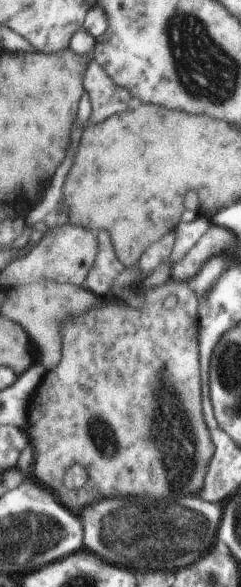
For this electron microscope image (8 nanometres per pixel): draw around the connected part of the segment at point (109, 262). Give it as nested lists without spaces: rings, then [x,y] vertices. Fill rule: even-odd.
[[[101,231],[99,238],[100,254],[98,254],[98,260],[89,274],[85,287],[103,297],[110,292],[115,292],[112,286],[126,269],[126,264],[120,260],[120,256],[116,252],[115,239],[112,238],[110,232]]]

